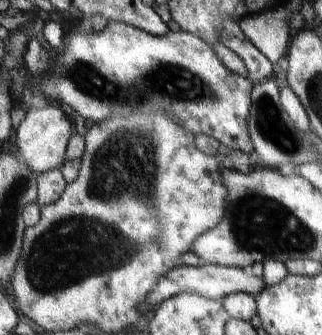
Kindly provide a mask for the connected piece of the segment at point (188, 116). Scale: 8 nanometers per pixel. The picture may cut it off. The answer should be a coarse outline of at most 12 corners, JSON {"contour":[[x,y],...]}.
{"contour":[[71,27],[40,103],[254,156],[254,84],[184,31]]}

